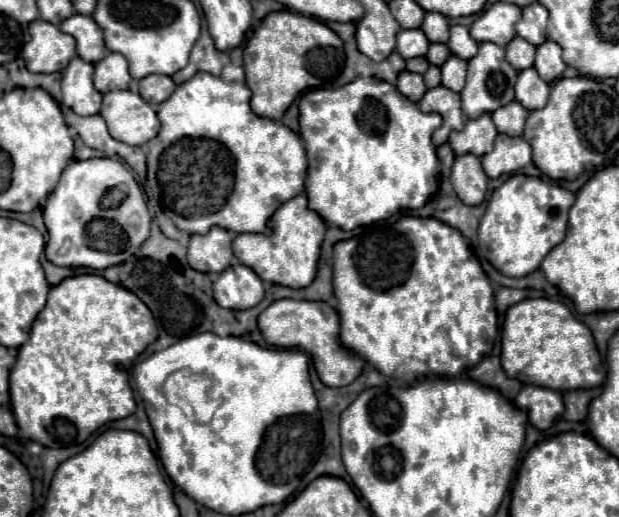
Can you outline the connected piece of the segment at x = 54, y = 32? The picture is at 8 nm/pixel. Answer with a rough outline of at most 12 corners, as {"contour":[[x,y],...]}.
{"contour":[[34,20],[22,50],[30,72],[62,72],[76,40]]}

